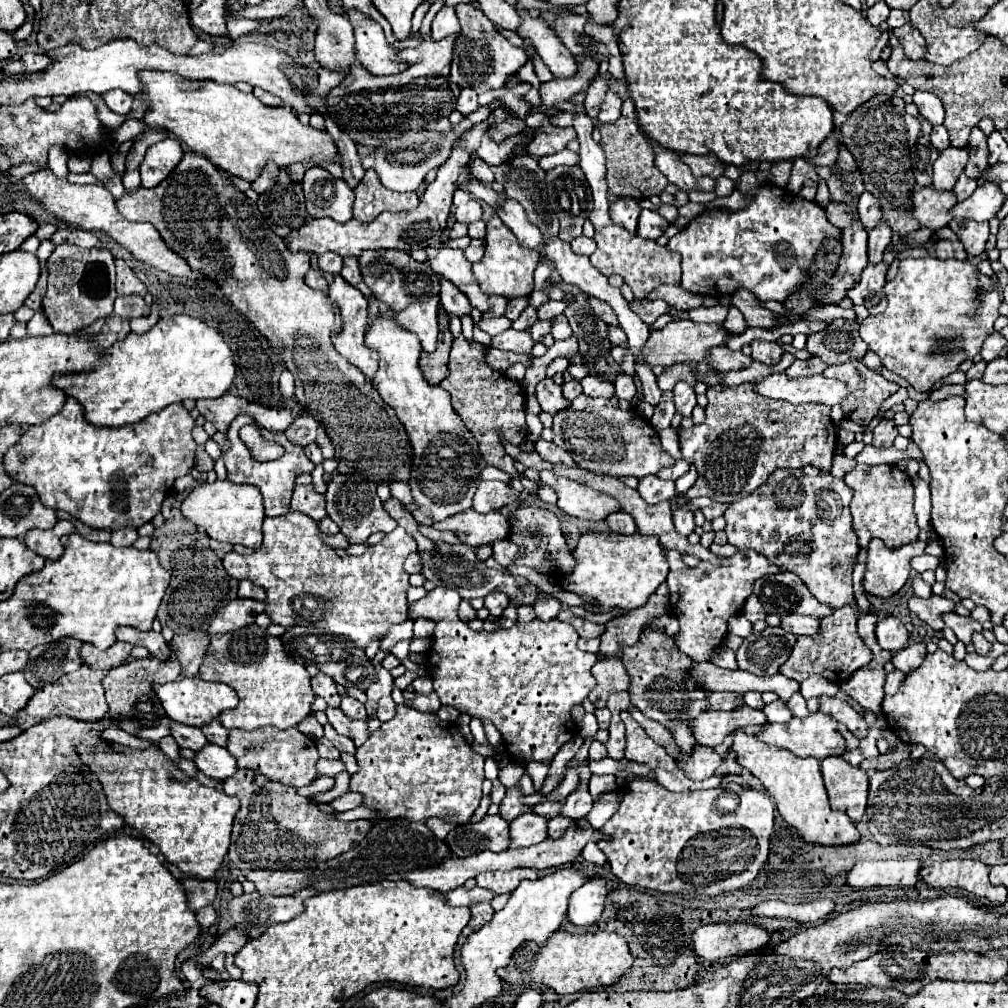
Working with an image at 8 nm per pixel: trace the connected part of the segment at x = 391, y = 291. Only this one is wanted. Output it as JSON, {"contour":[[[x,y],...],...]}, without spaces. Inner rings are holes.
{"contour":[[[366,251],[358,257],[364,283],[372,289],[378,301],[386,303],[392,311],[402,311],[414,301],[426,301],[428,297],[436,297],[440,293],[438,275],[424,261],[414,261],[408,253],[402,251]]]}

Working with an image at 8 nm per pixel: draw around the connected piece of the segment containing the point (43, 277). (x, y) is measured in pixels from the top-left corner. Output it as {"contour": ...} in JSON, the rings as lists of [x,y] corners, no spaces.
{"contour":[[[43,269],[34,291],[25,300],[24,305],[30,307],[34,311],[42,308],[42,300],[47,288],[48,270]]]}

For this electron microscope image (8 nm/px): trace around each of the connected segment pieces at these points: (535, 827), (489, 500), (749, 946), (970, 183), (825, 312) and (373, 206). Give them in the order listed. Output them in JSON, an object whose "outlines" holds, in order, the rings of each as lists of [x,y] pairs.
{"outlines":[[[[524,813],[510,823],[510,849],[530,847],[548,837],[548,819],[536,813]]],[[[480,481],[478,489],[474,493],[474,509],[478,513],[490,513],[498,511],[504,505],[516,503],[520,499],[520,493],[514,491],[508,483],[502,481]]],[[[714,923],[694,931],[694,953],[702,961],[730,961],[740,955],[758,951],[768,943],[770,935],[750,923]]],[[[960,175],[958,183],[956,183],[956,187],[954,187],[952,191],[954,191],[954,195],[958,197],[958,201],[964,201],[964,199],[968,199],[968,197],[974,193],[976,187],[978,187],[978,181],[976,181],[976,179],[970,179],[970,177],[966,177],[966,175]]],[[[817,305],[805,313],[802,318],[810,321],[833,321],[839,318],[857,321],[857,315],[853,308],[843,309],[838,305]]],[[[366,169],[364,173],[364,179],[360,181],[360,185],[354,189],[354,205],[352,205],[352,213],[354,213],[354,219],[358,221],[374,221],[382,211],[412,211],[418,207],[418,195],[416,193],[396,193],[396,191],[390,191],[386,189],[378,175],[374,173],[374,169]]]]}

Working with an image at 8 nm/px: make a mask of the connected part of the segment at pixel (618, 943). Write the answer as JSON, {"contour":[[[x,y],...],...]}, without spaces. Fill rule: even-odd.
{"contour":[[[556,931],[546,945],[536,945],[536,943],[526,943],[518,947],[508,963],[508,967],[502,969],[502,981],[510,985],[530,985],[530,983],[540,983],[556,993],[576,993],[584,989],[594,989],[602,985],[614,985],[628,969],[632,967],[632,955],[628,951],[628,943],[624,937],[612,931],[600,931],[600,933],[584,933],[584,935],[572,935],[568,931]]]}

